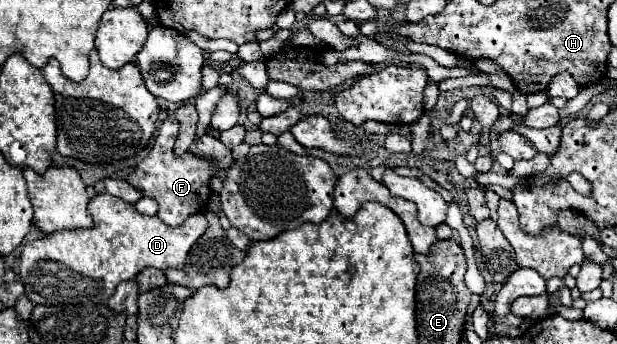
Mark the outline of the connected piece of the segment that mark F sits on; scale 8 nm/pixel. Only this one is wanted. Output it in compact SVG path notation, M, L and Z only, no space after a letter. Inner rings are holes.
M168 117L160 125L160 131L158 131L156 139L152 141L152 147L150 147L146 159L140 161L134 175L128 177L128 183L132 183L136 189L140 189L146 197L152 197L158 201L158 205L160 205L158 217L174 227L184 223L188 215L196 213L196 209L198 211L204 209L208 195L210 195L208 181L212 177L212 167L208 161L196 159L192 153L184 153L182 157L176 157L172 153L172 145L176 141L178 127L180 127L178 121Z

